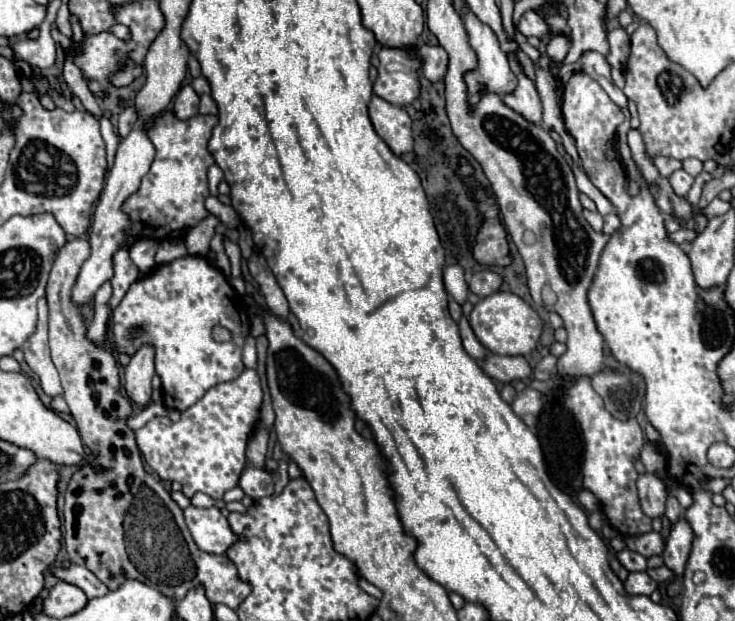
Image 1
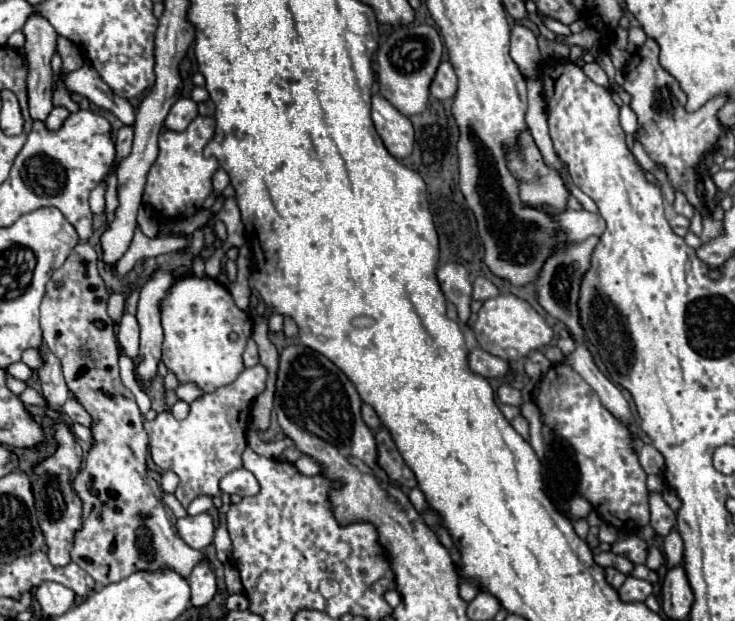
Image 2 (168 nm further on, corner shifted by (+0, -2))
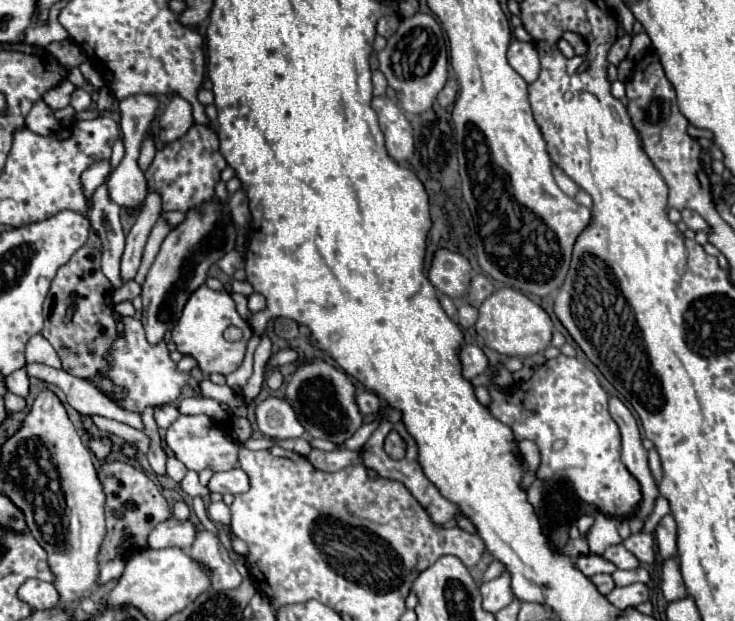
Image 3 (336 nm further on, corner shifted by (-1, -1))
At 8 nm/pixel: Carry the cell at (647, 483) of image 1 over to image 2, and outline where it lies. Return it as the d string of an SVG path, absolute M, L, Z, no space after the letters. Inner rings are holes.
M650 492L650 524L656 530L656 534L666 536L672 526L676 524L676 512L664 502L660 492Z

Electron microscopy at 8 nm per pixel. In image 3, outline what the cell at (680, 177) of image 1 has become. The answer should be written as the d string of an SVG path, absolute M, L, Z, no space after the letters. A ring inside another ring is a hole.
M685 209L685 211L681 211L681 215L683 215L685 225L687 225L691 231L705 231L705 233L709 233L709 231L711 231L711 227L707 225L707 221L705 221L699 213Z

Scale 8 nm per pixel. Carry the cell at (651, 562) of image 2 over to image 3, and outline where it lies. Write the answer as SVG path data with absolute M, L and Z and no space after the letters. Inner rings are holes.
M649 533L631 535L629 539L623 541L623 547L627 551L631 551L641 563L653 563L655 561L655 555L653 555L653 535L649 535Z

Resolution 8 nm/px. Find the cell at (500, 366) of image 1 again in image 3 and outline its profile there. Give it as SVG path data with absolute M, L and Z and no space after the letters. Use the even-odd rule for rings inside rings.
M461 345L459 349L459 361L461 361L461 373L465 379L473 379L487 369L487 357L481 347L477 345Z

